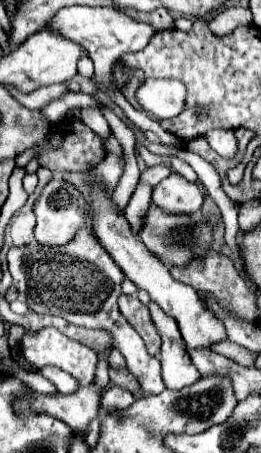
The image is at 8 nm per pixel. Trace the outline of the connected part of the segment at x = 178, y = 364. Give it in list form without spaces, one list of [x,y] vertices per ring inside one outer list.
[[[149,304],[151,318],[163,338],[161,346],[161,366],[163,366],[163,382],[169,390],[181,390],[185,386],[195,384],[201,374],[193,366],[193,362],[187,356],[185,342],[181,340],[181,332],[177,328],[177,322],[169,318],[157,304]]]

